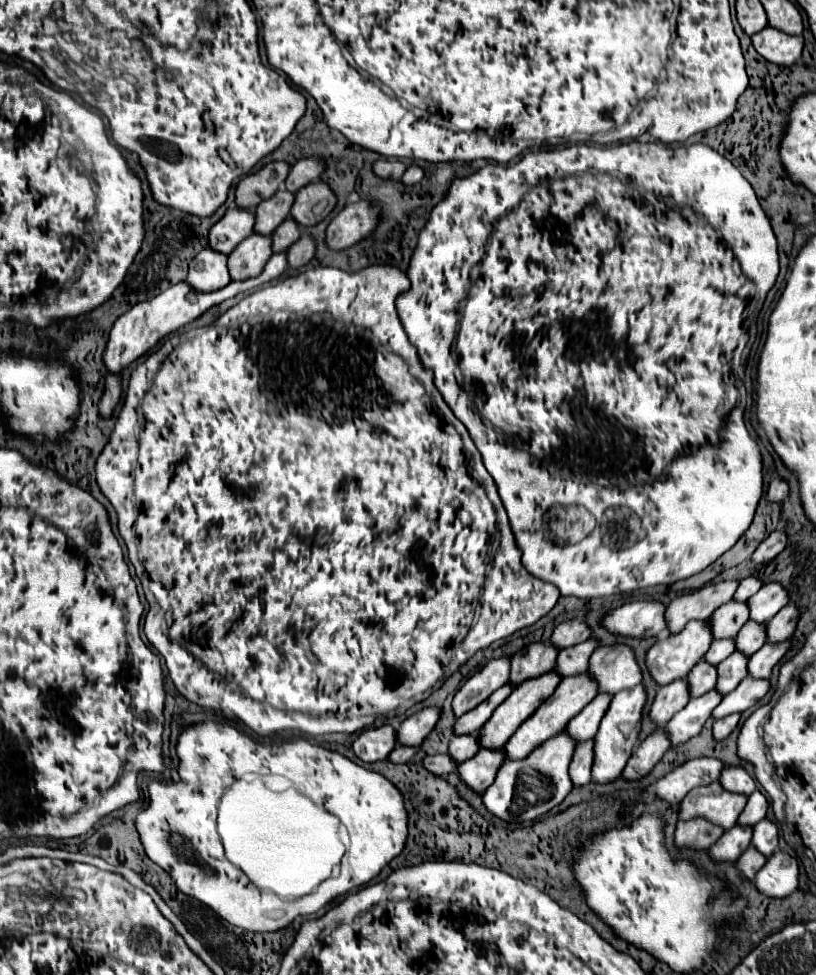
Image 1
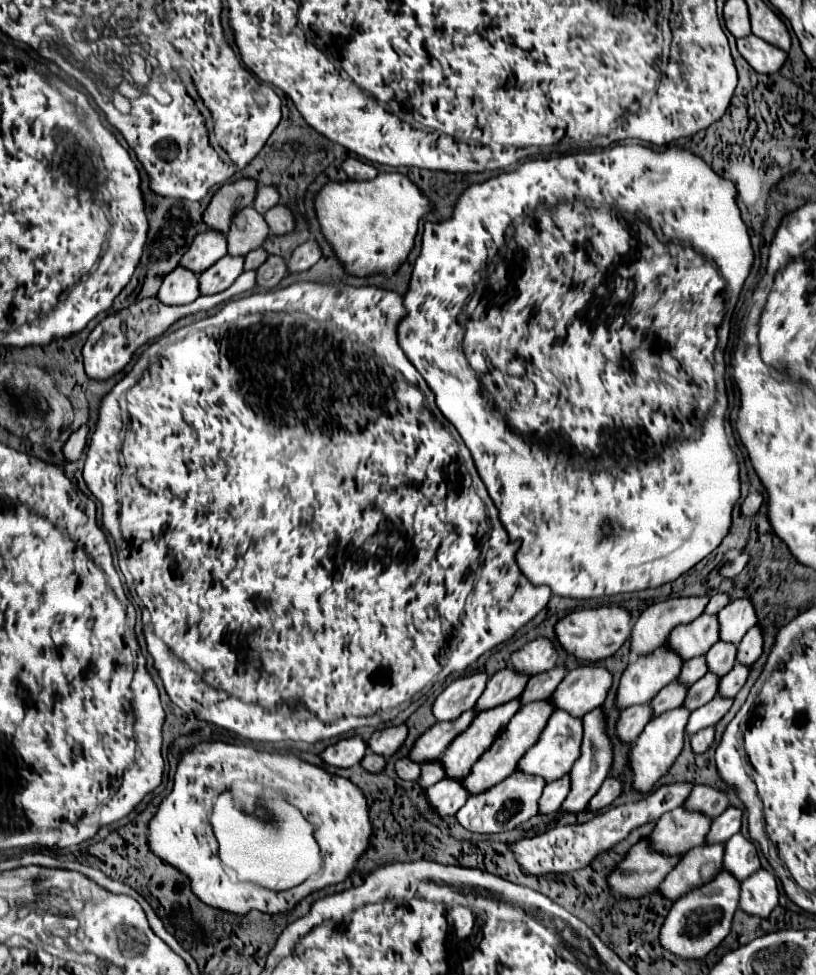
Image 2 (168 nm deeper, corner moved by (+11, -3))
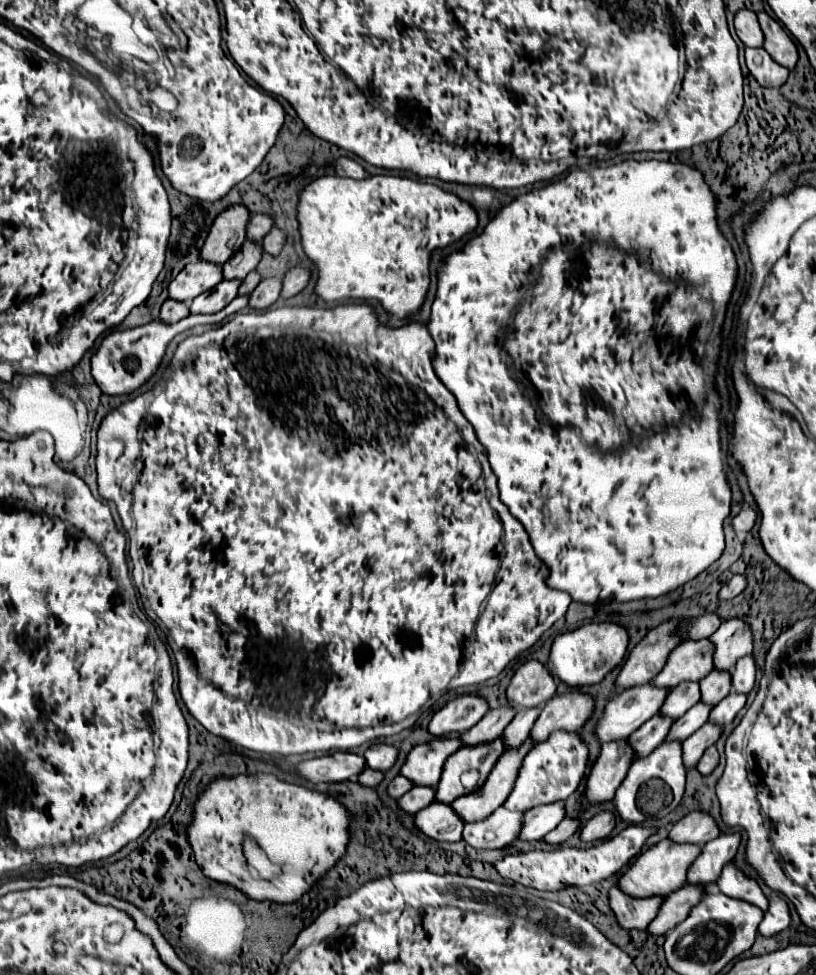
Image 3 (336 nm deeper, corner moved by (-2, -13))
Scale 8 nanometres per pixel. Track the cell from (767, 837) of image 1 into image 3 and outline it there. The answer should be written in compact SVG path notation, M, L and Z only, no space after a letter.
M727 863L723 867L723 873L721 873L717 885L719 885L719 889L721 889L723 895L747 901L747 903L751 903L751 905L767 911L769 901L763 895L763 891L759 889L759 885L753 879L745 877L733 863Z

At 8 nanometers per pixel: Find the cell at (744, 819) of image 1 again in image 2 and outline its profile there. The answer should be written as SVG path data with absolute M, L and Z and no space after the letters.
M728 807L726 813L716 817L716 821L712 823L712 829L706 837L706 843L724 843L734 833L738 833L740 827L742 827L742 809Z

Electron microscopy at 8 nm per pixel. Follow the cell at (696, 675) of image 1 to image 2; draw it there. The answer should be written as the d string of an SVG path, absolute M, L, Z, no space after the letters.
M678 681L666 685L652 701L652 709L654 709L654 715L660 715L664 711L670 711L670 709L676 709L684 703L686 699L686 693L688 693L688 685L678 685Z

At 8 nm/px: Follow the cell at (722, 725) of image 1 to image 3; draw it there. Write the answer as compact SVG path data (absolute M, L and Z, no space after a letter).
M709 747L709 749L703 753L703 757L699 759L697 771L701 771L703 775L709 775L709 773L717 767L717 763L719 763L719 753L717 753L715 747Z

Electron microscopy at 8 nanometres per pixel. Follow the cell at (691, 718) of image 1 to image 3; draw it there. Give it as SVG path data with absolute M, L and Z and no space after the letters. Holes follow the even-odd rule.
M671 741L671 743L661 743L651 755L637 759L629 767L627 777L623 779L623 783L619 785L613 797L613 805L615 805L617 815L623 821L641 825L645 821L663 819L665 815L669 815L679 805L683 791L685 791L685 767L681 759L681 743ZM659 779L665 785L659 785Z

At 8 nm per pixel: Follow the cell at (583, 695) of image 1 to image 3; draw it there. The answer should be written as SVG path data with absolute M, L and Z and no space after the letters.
M529 739L519 749L505 751L489 773L485 785L479 787L479 791L463 795L451 803L451 809L459 815L459 819L463 819L463 823L481 821L505 803L527 751L531 751Z

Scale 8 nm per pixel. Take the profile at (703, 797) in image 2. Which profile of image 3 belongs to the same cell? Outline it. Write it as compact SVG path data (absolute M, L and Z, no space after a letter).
M693 811L689 815L685 815L681 821L677 821L671 831L669 831L669 839L673 843L691 843L691 845L699 845L703 847L707 841L715 839L719 835L719 827L713 821L711 815L703 813L703 811Z

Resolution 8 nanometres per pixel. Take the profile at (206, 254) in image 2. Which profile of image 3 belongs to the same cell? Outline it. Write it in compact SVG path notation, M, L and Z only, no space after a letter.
M207 261L191 263L169 283L169 299L191 303L197 295L213 289L221 281L221 265L213 265Z

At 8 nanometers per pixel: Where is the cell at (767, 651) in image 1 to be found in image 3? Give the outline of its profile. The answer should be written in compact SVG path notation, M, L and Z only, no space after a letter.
M731 691L721 703L717 703L711 713L709 713L709 723L713 725L719 725L719 727L725 727L729 725L735 715L745 707L745 701L747 701L747 695L739 695L735 691Z

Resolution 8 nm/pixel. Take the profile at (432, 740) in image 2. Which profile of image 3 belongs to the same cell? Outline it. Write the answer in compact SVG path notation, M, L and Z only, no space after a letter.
M439 737L429 743L417 745L409 751L399 775L403 775L405 779L411 779L413 785L435 787L439 783L443 763L459 747L461 747L459 739L447 739L447 737Z

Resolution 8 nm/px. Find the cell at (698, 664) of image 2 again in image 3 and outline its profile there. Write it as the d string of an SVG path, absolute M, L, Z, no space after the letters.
M681 683L679 687L671 689L671 693L667 695L667 701L663 701L659 715L667 715L669 719L679 719L695 703L699 703L699 699L701 699L699 683Z

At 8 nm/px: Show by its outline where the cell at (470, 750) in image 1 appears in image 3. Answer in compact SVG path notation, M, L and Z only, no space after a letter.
M413 787L411 791L407 791L407 795L397 799L397 805L401 811L415 815L417 811L421 811L423 807L427 807L435 797L435 789L431 787Z

